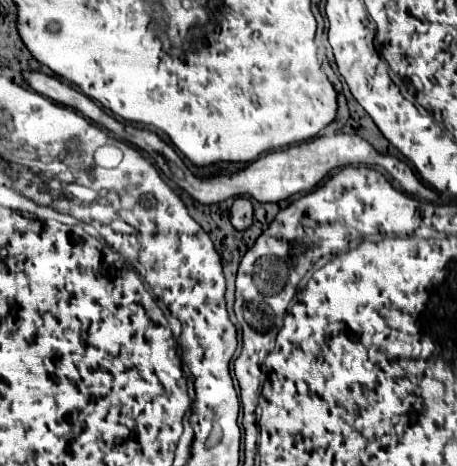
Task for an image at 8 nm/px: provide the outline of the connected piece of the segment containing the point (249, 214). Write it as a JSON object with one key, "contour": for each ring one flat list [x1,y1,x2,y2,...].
{"contour":[[237,197,231,205,231,223,235,225,235,229,243,231,251,225,251,219,253,219,253,205,249,201,249,197]]}

